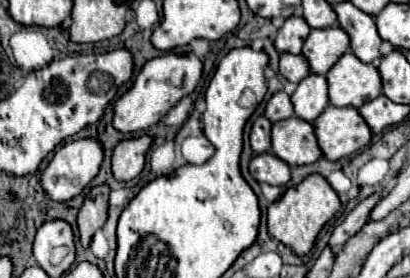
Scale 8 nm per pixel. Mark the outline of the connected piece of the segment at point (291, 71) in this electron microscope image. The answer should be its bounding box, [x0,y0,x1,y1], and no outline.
[279,52,309,82]

